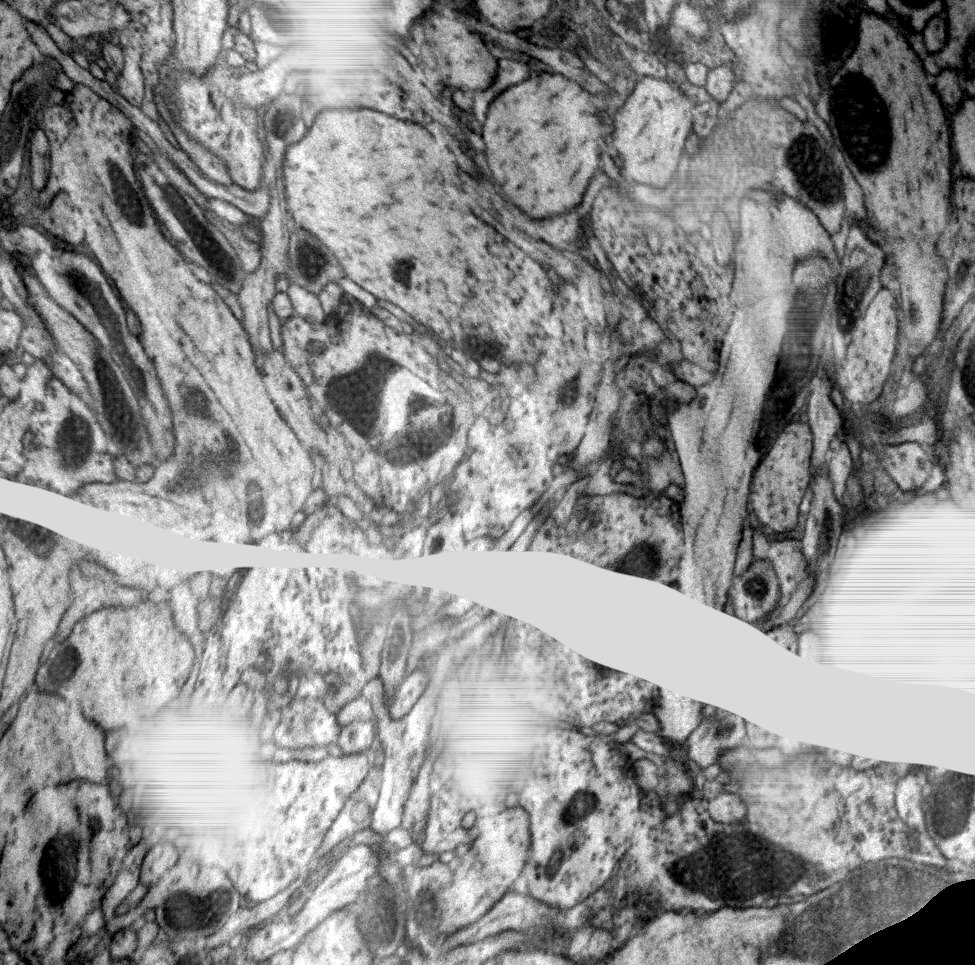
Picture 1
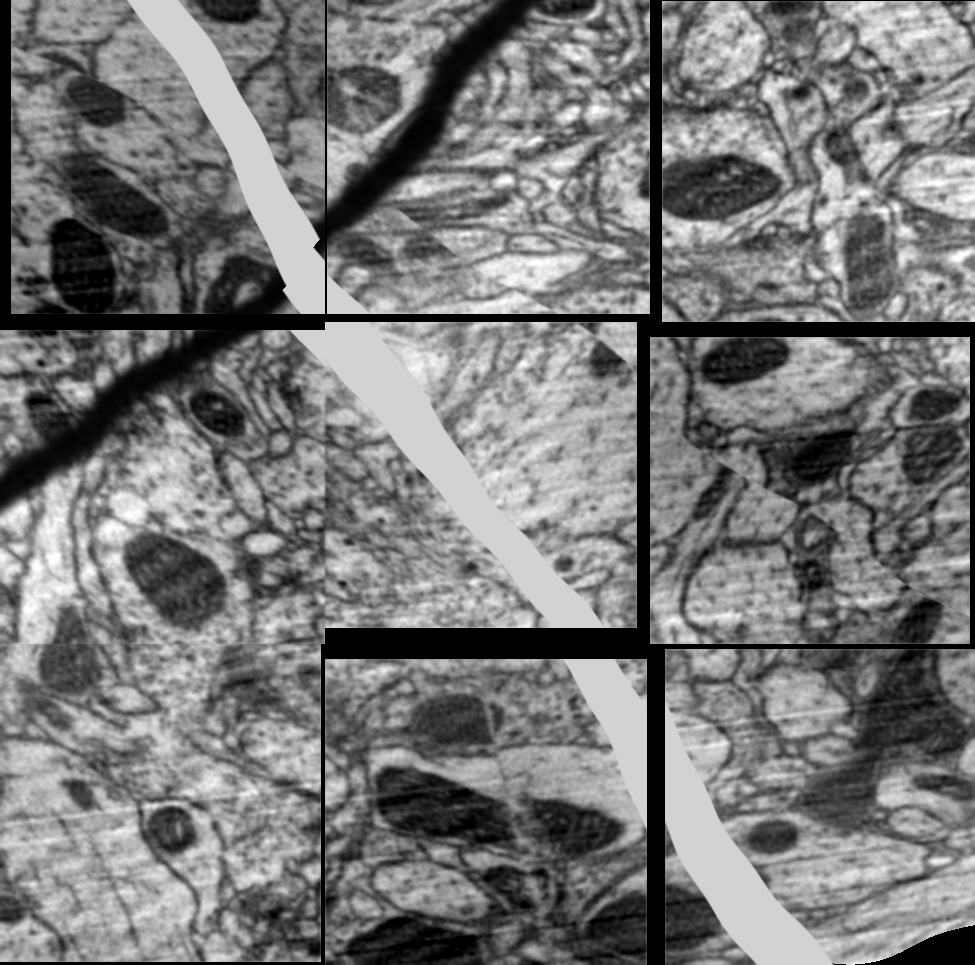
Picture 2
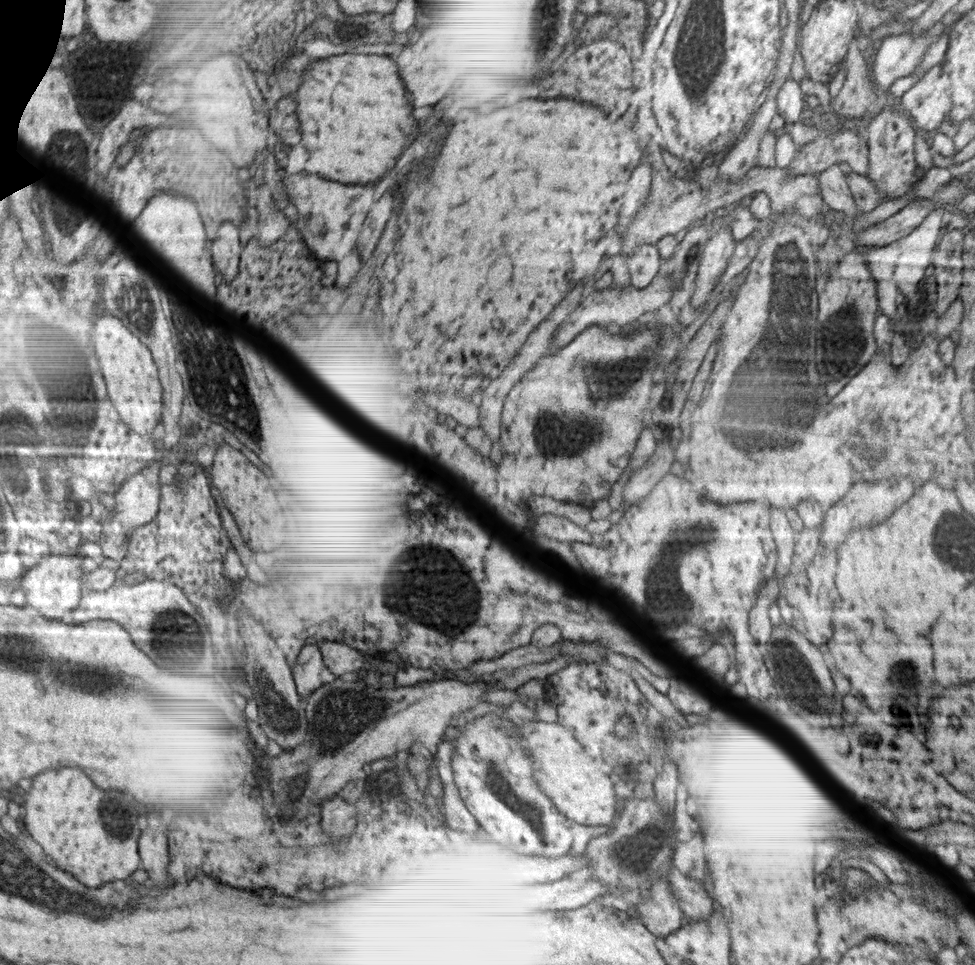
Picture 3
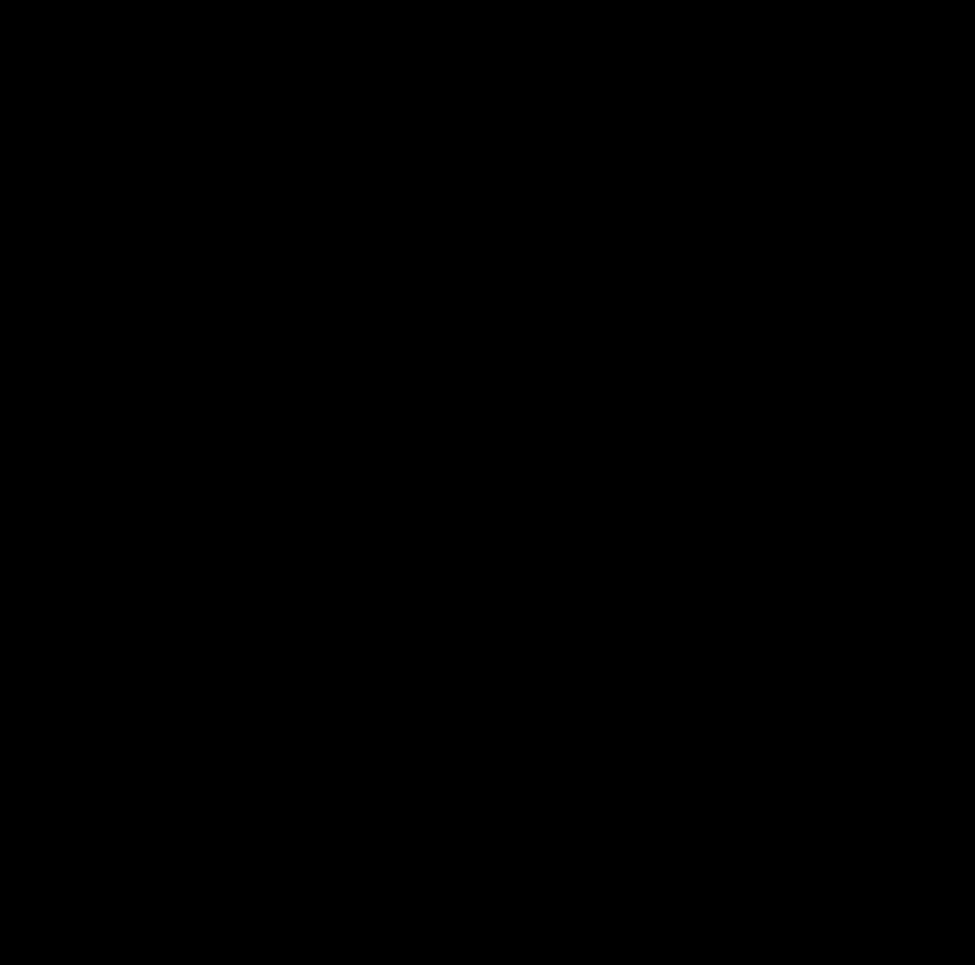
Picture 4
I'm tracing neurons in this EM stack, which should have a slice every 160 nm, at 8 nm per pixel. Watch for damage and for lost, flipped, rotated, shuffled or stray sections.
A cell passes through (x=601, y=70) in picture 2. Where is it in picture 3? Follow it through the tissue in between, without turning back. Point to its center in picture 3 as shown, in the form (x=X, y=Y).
(x=867, y=198)

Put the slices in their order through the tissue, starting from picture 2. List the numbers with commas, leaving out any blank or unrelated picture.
2, 3, 1

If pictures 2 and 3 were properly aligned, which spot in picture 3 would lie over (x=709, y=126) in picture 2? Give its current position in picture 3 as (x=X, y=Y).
(x=764, y=54)

